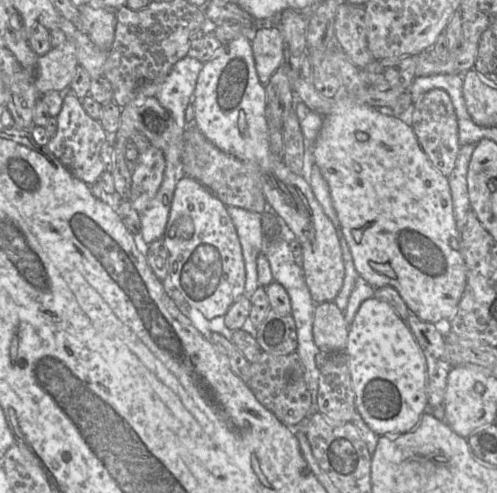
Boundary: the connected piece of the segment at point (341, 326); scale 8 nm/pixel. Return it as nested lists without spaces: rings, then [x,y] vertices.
[[[334,301],[316,304],[313,320],[313,338],[320,352],[344,352],[348,328],[342,310]]]

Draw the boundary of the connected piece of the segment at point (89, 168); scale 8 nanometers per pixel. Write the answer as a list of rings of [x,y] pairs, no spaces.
[[[70,89],[63,98],[62,108],[57,115],[57,132],[46,147],[77,179],[88,185],[96,182],[105,171],[100,156],[106,139],[106,132],[100,122],[92,119],[84,110],[81,100]]]

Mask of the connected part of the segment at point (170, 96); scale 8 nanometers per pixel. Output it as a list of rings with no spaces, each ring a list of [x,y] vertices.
[[[194,55],[180,59],[168,74],[155,97],[171,114],[177,126],[185,131],[185,111],[195,91],[198,75],[204,63]]]

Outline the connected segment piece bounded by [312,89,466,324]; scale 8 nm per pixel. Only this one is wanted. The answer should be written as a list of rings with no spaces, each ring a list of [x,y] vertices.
[[[342,89],[342,92],[333,98],[330,112],[323,116],[321,129],[312,146],[312,155],[314,164],[318,166],[322,177],[328,184],[332,206],[351,252],[359,279],[374,288],[393,287],[405,302],[410,313],[425,322],[435,324],[442,319],[450,320],[455,314],[466,286],[466,266],[461,252],[460,232],[455,221],[448,177],[433,167],[420,146],[407,117],[382,114],[374,107],[357,103]]]

